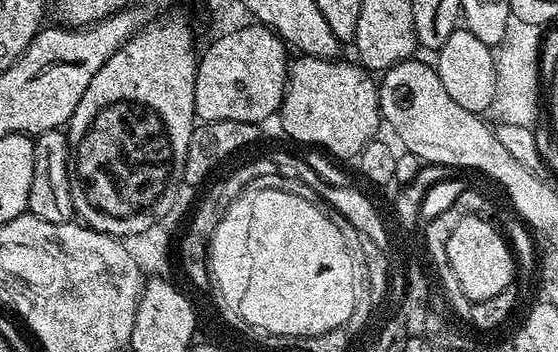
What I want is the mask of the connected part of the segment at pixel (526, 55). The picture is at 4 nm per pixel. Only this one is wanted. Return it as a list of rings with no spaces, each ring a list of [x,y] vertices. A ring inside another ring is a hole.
[[[511,16],[505,30],[505,38],[497,46],[495,69],[497,70],[496,93],[493,102],[488,108],[488,113],[496,123],[505,125],[534,127],[538,123],[541,109],[541,77],[538,73],[538,51],[542,43],[542,31],[536,24]]]

